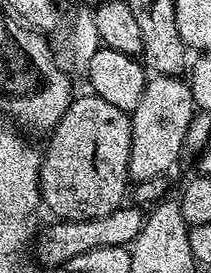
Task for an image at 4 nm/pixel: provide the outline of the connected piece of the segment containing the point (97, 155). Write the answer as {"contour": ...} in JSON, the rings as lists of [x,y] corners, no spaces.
{"contour":[[[92,94],[86,96],[78,95],[68,110],[63,114],[63,118],[48,133],[49,145],[43,148],[41,157],[41,203],[47,209],[54,212],[54,217],[63,220],[90,220],[91,218],[103,218],[103,214],[111,214],[117,208],[122,207],[124,198],[127,196],[127,185],[130,183],[129,155],[131,154],[131,116],[130,113],[119,110],[119,106],[111,106],[111,102],[103,102],[103,98]]]}

